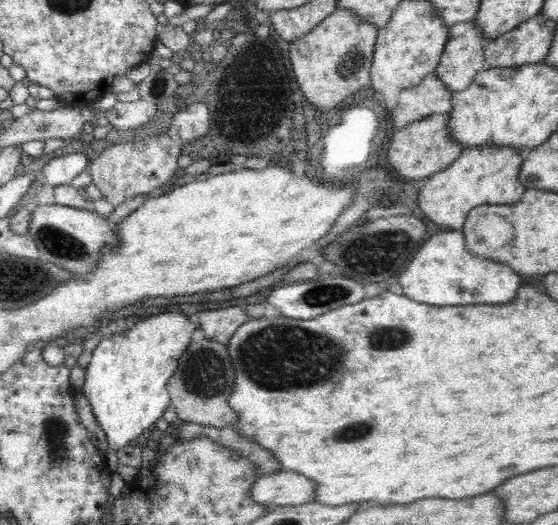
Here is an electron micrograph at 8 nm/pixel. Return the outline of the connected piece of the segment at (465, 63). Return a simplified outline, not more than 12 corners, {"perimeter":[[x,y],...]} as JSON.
{"perimeter":[[475,18],[449,26],[434,72],[450,92],[485,69]]}

